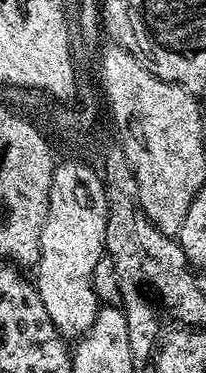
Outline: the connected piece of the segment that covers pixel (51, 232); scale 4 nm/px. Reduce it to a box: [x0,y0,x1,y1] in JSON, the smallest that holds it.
[36,163,109,341]

